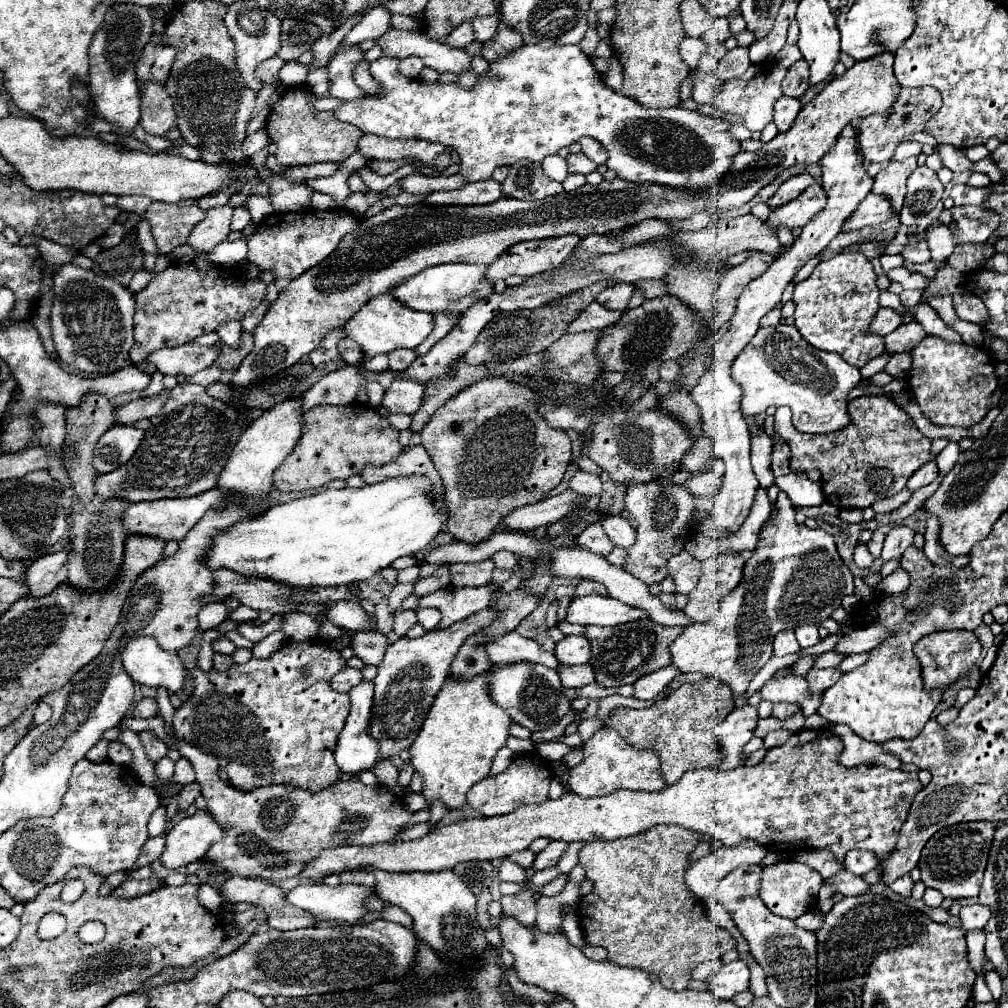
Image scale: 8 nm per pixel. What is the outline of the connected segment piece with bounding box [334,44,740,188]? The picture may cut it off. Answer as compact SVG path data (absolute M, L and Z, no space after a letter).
M524 44L498 56L490 62L486 74L478 76L474 88L462 88L458 82L422 82L418 78L402 76L398 70L400 60L386 56L370 62L370 74L380 84L378 94L344 102L334 110L342 122L354 124L362 132L382 138L416 138L434 144L444 144L460 158L458 176L468 182L490 180L498 166L512 166L518 160L542 162L546 156L556 154L560 148L570 146L582 136L598 140L608 150L606 166L628 182L656 182L674 188L710 188L730 168L730 158L740 152L738 140L728 134L728 124L720 118L700 116L694 110L642 108L638 102L622 96L606 86L602 74L592 66L590 58L574 44L556 44L542 48L540 44Z

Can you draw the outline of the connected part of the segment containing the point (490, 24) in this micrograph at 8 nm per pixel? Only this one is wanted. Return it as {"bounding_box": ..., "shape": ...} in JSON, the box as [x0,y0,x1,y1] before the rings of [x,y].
{"bounding_box":[472,16,498,42],"shape":[[[496,16],[474,18],[474,22],[472,22],[472,28],[474,28],[476,40],[478,40],[478,42],[490,40],[490,38],[494,36],[494,32],[496,32],[496,26],[498,26],[498,18],[496,18]]]}

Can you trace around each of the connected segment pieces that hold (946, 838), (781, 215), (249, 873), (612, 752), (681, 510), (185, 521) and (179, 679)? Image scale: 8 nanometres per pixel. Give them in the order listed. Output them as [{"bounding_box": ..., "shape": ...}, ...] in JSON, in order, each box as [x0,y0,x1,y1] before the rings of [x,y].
[{"bounding_box":[918,822,994,898],"shape":[[[960,822],[950,828],[938,830],[924,846],[918,868],[922,882],[940,890],[946,898],[978,898],[984,868],[988,862],[990,840],[994,838],[992,822]]]},{"bounding_box":[766,184,826,232],"shape":[[[812,184],[806,192],[802,192],[802,196],[798,196],[794,202],[780,206],[778,210],[774,210],[766,224],[768,228],[774,228],[774,232],[778,232],[780,228],[802,228],[808,224],[808,220],[818,214],[826,204],[826,194],[822,190],[820,184]]]},{"bounding_box":[176,738,416,880],"shape":[[[182,738],[176,740],[178,752],[188,758],[196,770],[196,782],[202,786],[208,812],[224,828],[224,838],[210,846],[206,860],[218,862],[234,876],[266,880],[296,876],[302,870],[302,864],[312,860],[320,848],[388,842],[396,834],[408,830],[416,816],[416,812],[406,810],[400,798],[382,784],[364,786],[358,778],[340,780],[320,792],[306,792],[292,784],[276,784],[242,792],[220,780],[214,756],[200,752]]]},{"bounding_box":[570,728,666,798],"shape":[[[600,728],[590,740],[582,744],[584,760],[570,768],[570,790],[582,798],[606,796],[620,788],[660,792],[666,790],[666,780],[660,772],[658,754],[650,748],[630,746],[614,728]]]},{"bounding_box":[624,466,694,584],"shape":[[[672,466],[654,482],[628,482],[626,484],[624,508],[638,522],[636,542],[628,550],[628,558],[626,558],[626,572],[636,576],[638,580],[644,580],[646,584],[662,582],[666,578],[668,558],[684,550],[686,524],[694,510],[694,498],[690,496],[690,492],[686,492],[684,484],[672,484],[674,472],[676,468]]]},{"bounding_box":[124,488,224,540],"shape":[[[218,488],[202,492],[192,498],[174,498],[174,500],[154,500],[154,502],[136,502],[124,514],[124,528],[128,534],[148,534],[162,540],[182,540],[188,530],[204,516],[208,508],[218,508],[224,502],[224,494]]]},{"bounding_box":[120,636,186,692],"shape":[[[152,636],[128,638],[120,658],[124,670],[134,682],[146,684],[150,688],[164,686],[172,692],[180,690],[184,684],[186,672],[176,652],[158,648],[158,642]]]}]

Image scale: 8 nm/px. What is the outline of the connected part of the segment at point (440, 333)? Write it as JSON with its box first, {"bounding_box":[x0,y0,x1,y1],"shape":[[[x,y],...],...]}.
{"bounding_box":[416,312,458,354],"shape":[[[434,312],[434,332],[430,332],[430,336],[416,348],[418,354],[426,354],[440,338],[444,338],[452,328],[454,324],[458,322],[456,316],[446,316],[446,312]]]}

